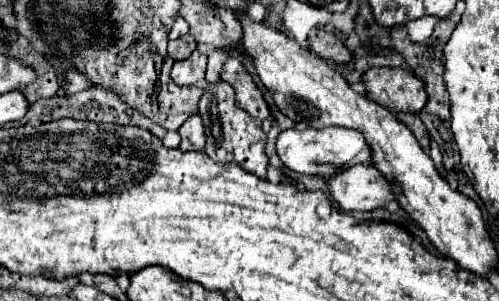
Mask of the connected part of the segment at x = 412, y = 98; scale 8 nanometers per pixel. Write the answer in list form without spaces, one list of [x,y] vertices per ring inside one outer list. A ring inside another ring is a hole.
[[[372,67],[362,75],[362,83],[366,97],[394,107],[394,113],[420,113],[428,103],[422,79],[404,69]]]

